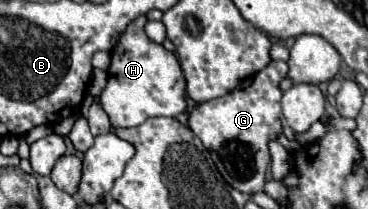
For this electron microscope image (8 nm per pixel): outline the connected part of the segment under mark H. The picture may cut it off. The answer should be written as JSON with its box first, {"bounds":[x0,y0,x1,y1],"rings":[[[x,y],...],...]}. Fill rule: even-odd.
{"bounds":[101,16,187,128],"rings":[[[141,16],[121,36],[117,48],[111,52],[109,82],[101,92],[101,106],[105,108],[113,128],[129,128],[143,124],[151,116],[177,116],[187,110],[185,78],[179,60],[161,44],[147,38],[143,32],[147,18]]]}

